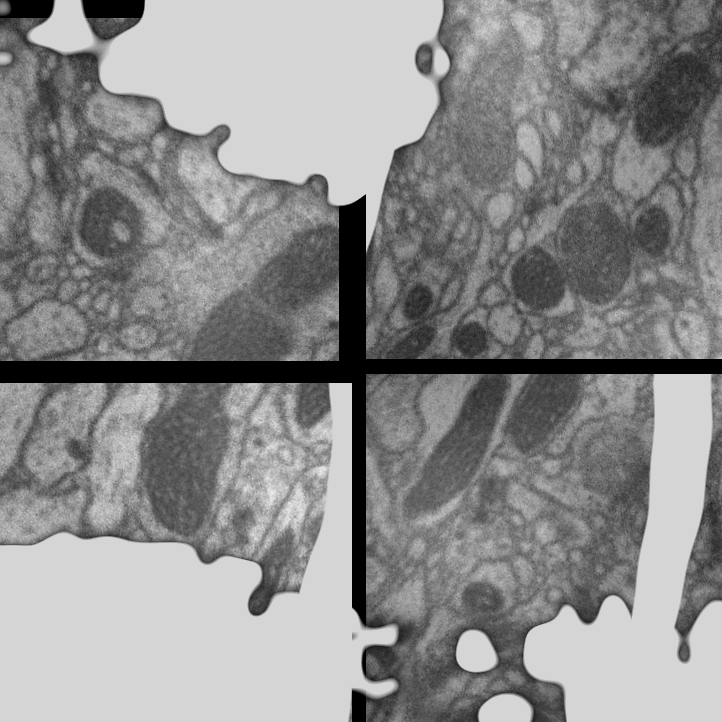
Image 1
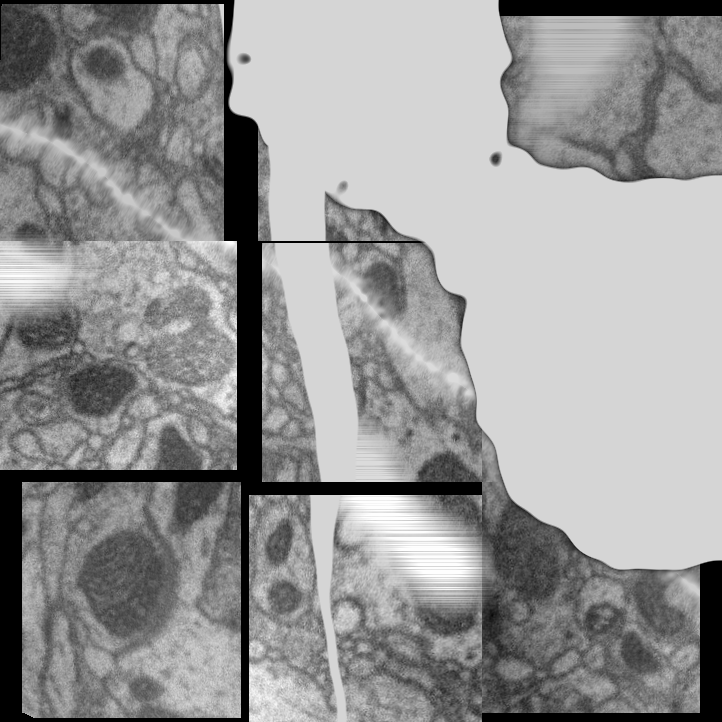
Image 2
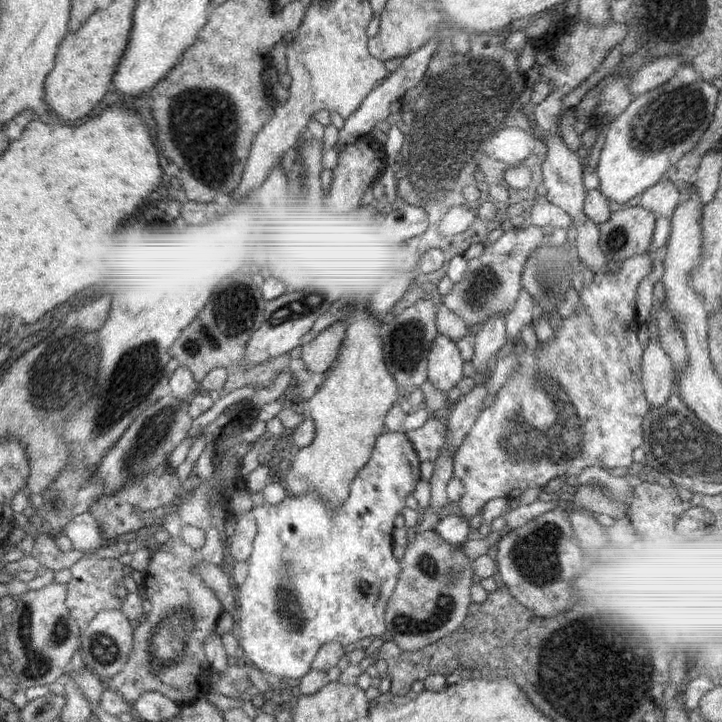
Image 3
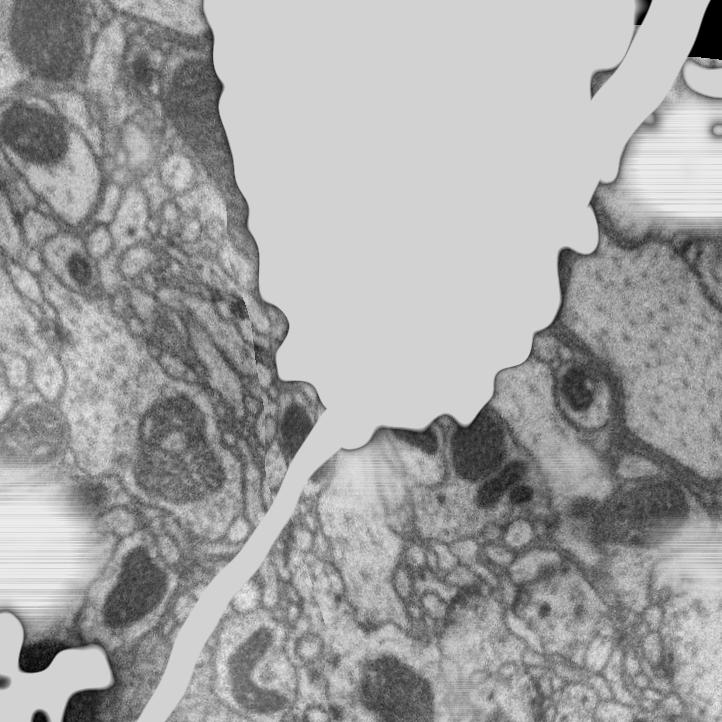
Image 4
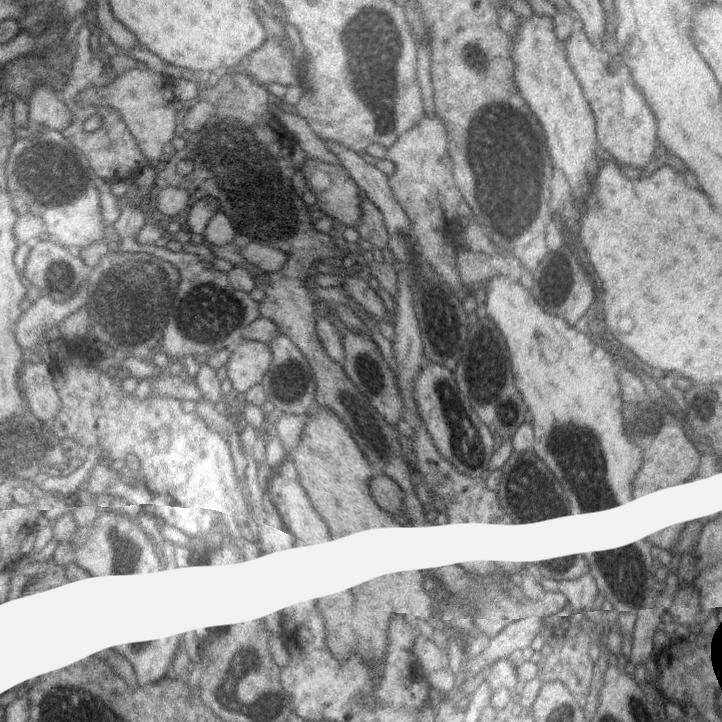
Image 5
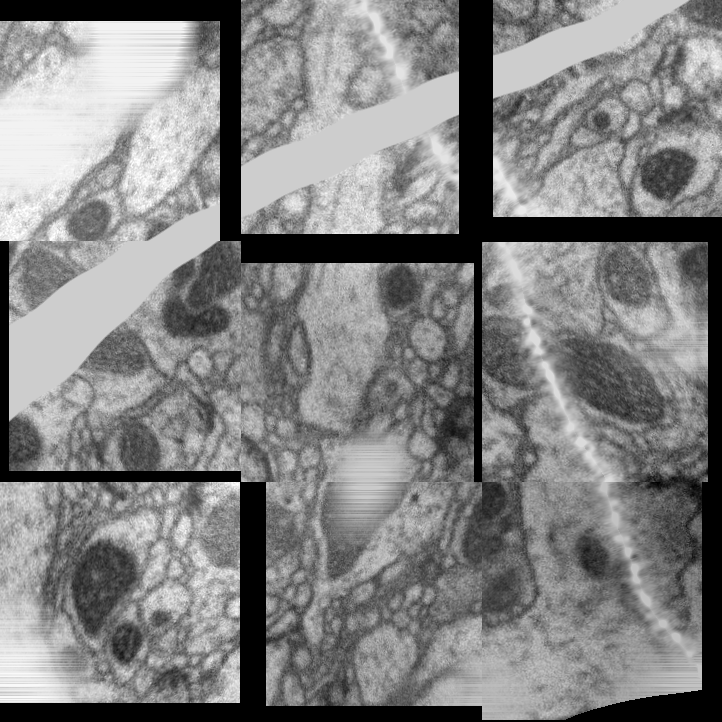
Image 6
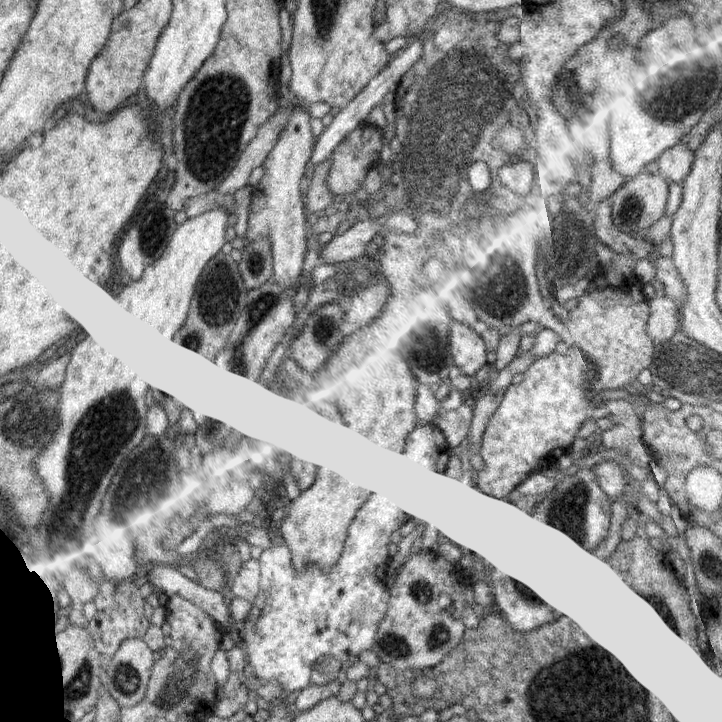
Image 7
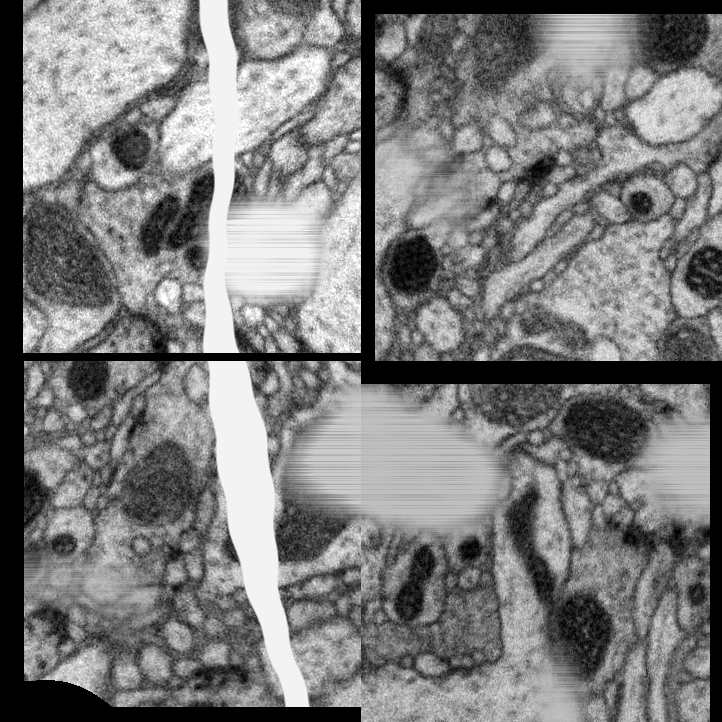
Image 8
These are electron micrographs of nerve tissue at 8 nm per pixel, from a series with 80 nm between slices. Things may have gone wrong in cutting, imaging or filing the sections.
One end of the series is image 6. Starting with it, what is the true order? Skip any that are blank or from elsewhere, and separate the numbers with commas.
6, 8, 2, 4, 3, 7, 5, 1

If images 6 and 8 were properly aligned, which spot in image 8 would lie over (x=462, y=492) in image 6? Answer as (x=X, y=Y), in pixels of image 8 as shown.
(x=398, y=547)

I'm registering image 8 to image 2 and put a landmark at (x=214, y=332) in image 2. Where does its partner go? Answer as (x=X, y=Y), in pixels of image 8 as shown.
(x=516, y=353)

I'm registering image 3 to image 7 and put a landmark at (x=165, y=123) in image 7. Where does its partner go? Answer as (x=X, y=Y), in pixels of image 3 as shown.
(x=145, y=132)

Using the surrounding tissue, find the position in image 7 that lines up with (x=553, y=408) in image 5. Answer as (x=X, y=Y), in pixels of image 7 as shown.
(x=129, y=388)

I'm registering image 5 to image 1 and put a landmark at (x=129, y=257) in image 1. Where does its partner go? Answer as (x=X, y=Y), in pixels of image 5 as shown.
(x=238, y=716)

